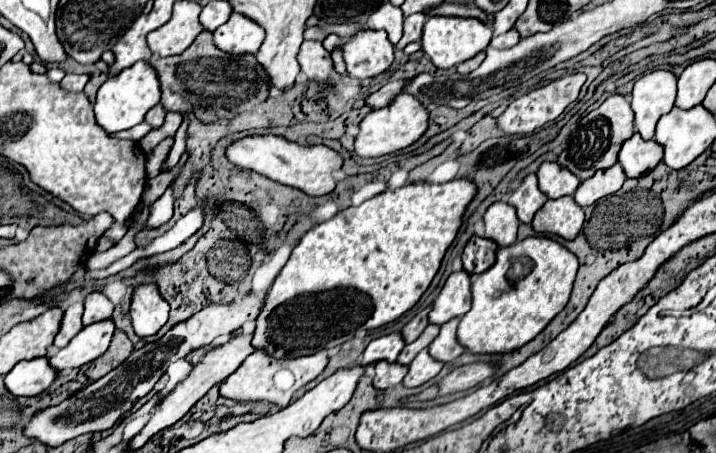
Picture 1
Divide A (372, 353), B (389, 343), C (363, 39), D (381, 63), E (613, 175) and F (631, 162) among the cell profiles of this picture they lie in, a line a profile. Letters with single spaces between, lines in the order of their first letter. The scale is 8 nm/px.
A B
C D
E
F

